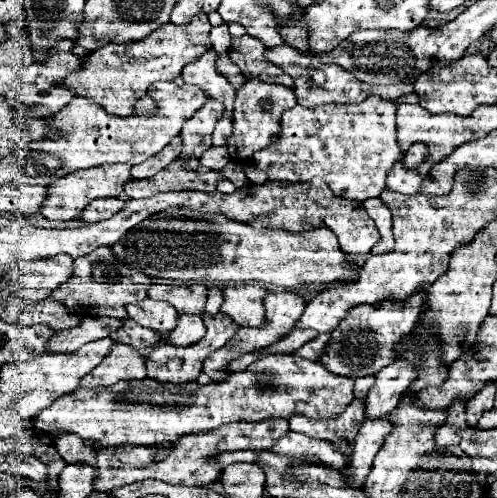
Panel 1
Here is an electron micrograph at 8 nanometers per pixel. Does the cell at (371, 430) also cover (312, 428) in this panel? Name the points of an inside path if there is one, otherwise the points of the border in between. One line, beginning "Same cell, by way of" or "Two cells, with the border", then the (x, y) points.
Two cells, with the border (349, 469), (353, 465), (351, 454), (354, 452), (355, 438), (358, 436), (359, 430), (361, 429), (361, 426), (363, 425), (363, 422), (366, 419)

